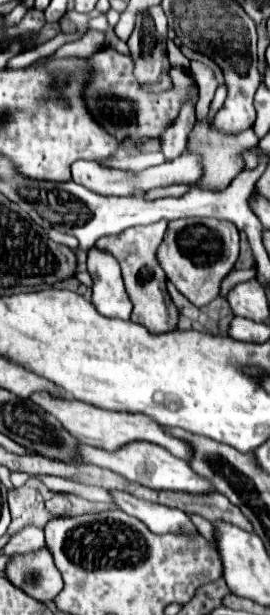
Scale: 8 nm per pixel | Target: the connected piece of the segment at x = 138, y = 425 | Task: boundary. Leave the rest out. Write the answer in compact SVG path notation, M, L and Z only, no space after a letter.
M34 395L32 399L34 403L38 403L42 409L50 411L80 443L98 447L98 449L106 449L106 451L116 451L128 443L134 441L148 441L148 443L156 443L164 449L168 449L174 457L190 461L194 455L194 449L188 441L178 439L170 433L164 431L164 427L158 427L158 423L154 423L152 419L146 419L146 415L130 415L130 413L118 413L118 411L106 411L106 409L98 409L94 405L82 403L82 401L68 401L68 399L54 399L52 395Z

